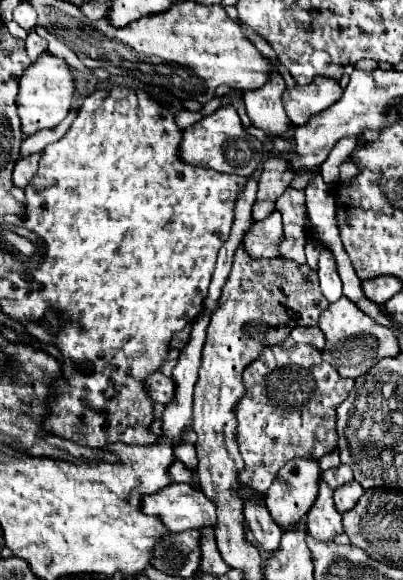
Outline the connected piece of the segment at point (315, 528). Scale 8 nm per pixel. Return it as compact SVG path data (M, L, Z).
M320 478L318 484L318 498L314 506L310 508L306 516L306 528L312 534L312 538L330 542L336 534L342 534L342 516L338 514L334 500L332 500L332 488L326 486L326 482Z

